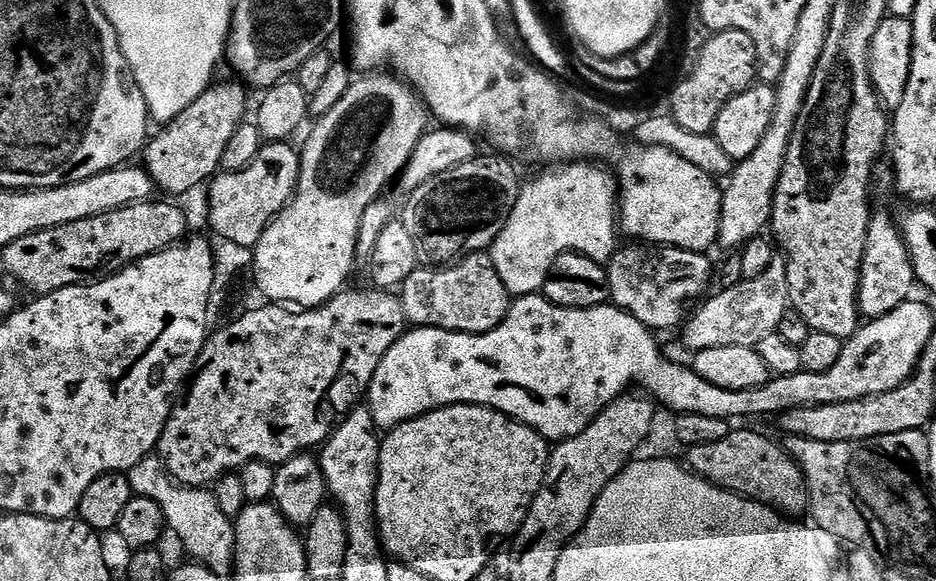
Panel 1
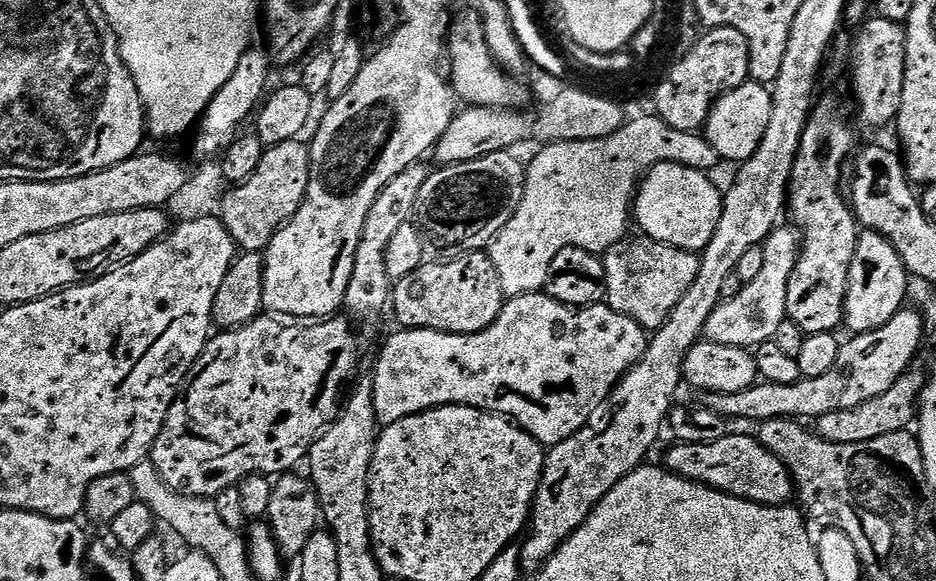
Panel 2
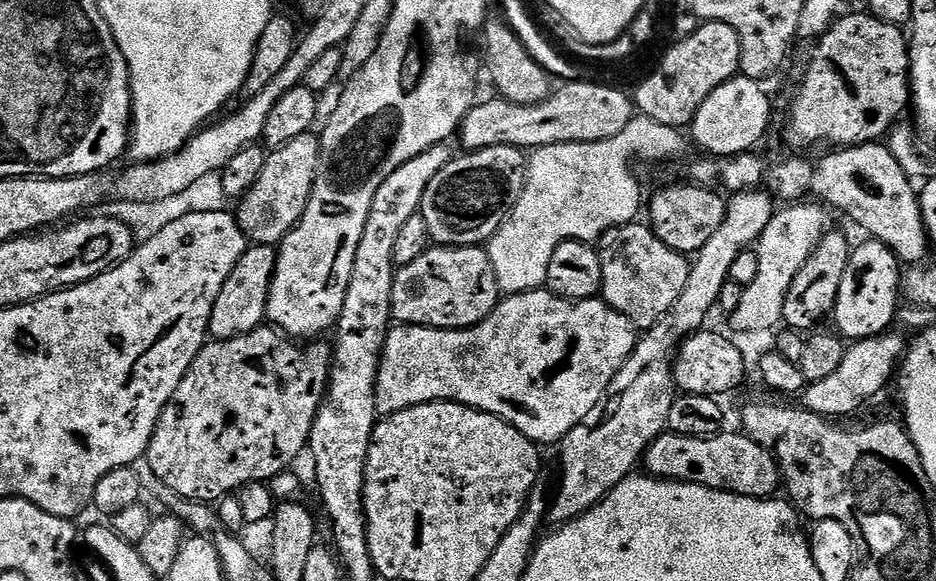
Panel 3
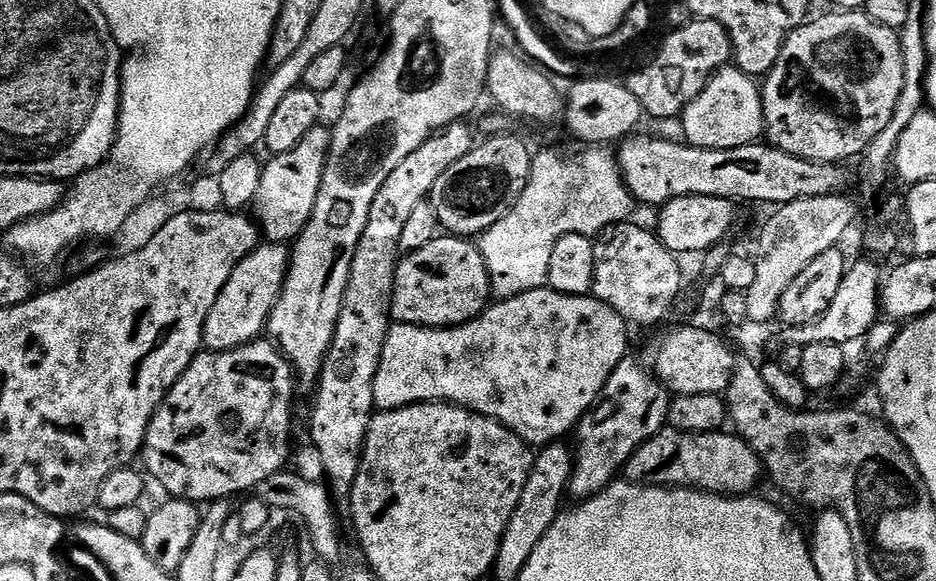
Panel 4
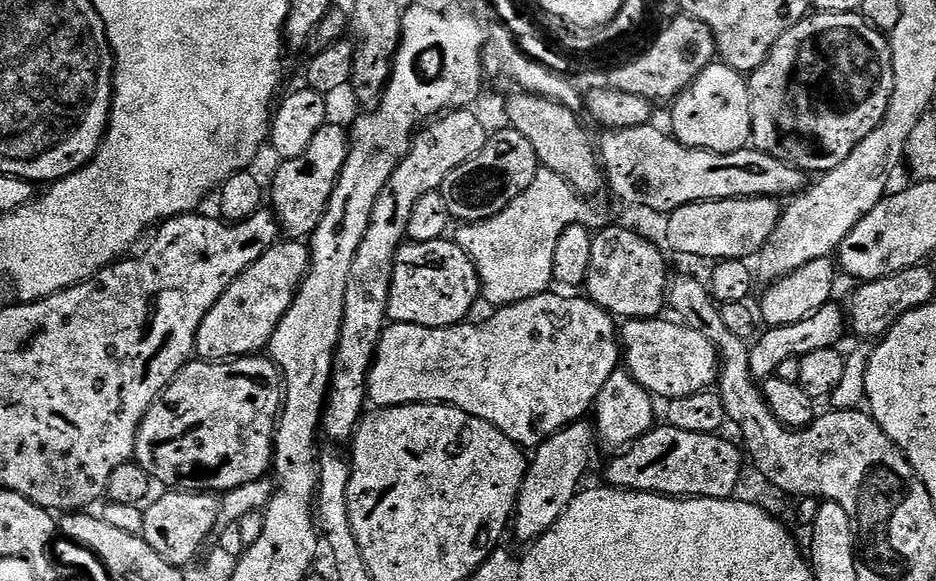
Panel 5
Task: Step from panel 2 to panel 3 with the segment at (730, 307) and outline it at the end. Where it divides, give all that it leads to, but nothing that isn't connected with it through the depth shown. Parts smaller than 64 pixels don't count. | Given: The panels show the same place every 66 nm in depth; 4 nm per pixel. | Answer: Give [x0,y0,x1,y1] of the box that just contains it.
[730,202,829,332]

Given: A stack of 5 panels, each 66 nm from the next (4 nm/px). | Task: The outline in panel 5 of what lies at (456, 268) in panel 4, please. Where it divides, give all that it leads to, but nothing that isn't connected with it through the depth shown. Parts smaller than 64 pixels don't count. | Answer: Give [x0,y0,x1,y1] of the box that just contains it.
[388,238,481,328]

